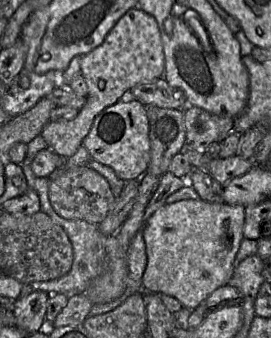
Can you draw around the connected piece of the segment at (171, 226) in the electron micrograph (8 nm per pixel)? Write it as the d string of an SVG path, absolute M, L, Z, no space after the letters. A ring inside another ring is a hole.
M181 200L159 208L146 221L143 237L147 265L142 285L147 292L164 293L193 310L215 289L229 283L240 248L245 206Z

